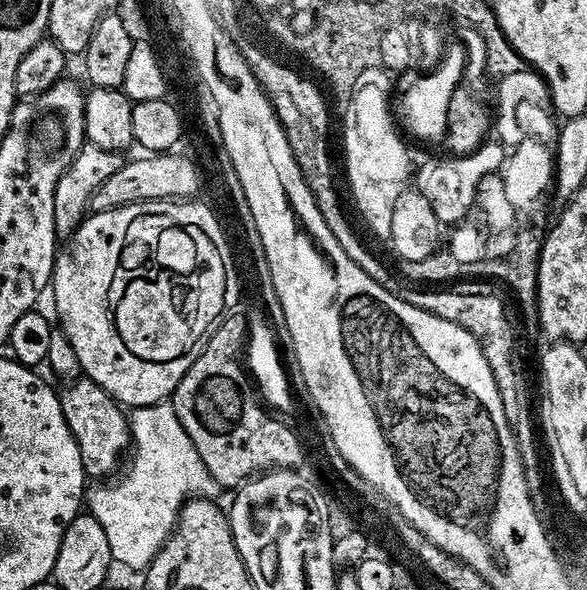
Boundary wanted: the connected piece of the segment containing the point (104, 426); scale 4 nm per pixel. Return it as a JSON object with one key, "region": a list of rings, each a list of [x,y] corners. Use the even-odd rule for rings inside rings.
{"region":[[[85,376],[67,383],[63,388],[59,391],[61,409],[69,430],[76,438],[81,464],[89,479],[105,479],[117,468],[120,454],[131,445],[129,419],[117,401],[111,399],[98,383]]]}

